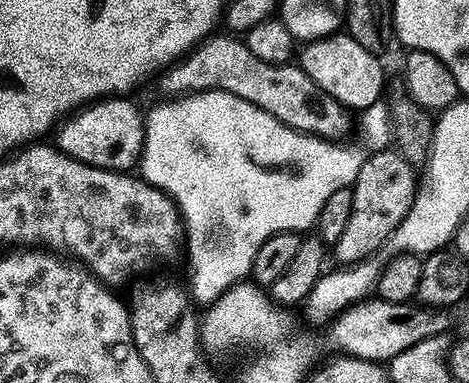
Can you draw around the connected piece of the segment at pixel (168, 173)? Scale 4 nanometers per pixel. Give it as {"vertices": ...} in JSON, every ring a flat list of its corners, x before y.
{"vertices":[[205,89,204,91,200,91,199,93,188,93,181,97,176,97,173,99,162,99,162,102,159,103,158,106,155,107,151,113,147,112,145,114,144,120,146,123,146,142,142,144,142,159,140,162,140,176,142,180,147,181,149,185,154,185,157,189,162,189,164,192,169,195,170,198,174,200,174,204,178,206,179,213,182,214,182,224,184,226,184,257,186,253,186,257,190,260,190,285,188,292,193,298,195,302,198,301,202,307,207,307,218,297,224,295,229,288,232,288,233,285,241,282,243,279,249,278,251,276,254,260,256,259,256,251,260,251,260,243,264,243,264,239,268,239,272,235,276,235,277,233,298,233,299,231,306,231,311,228,317,222,318,216,320,215,320,211,324,207,324,203,328,203,328,198,331,197,332,191,338,191,340,189,344,189,350,186,353,186,354,180,356,179,356,175,360,171,360,167,364,167,364,163,366,162,366,158,368,156,368,151,370,153,378,153,382,149,387,148,391,144,392,141,392,126,390,123,390,111,389,108,385,104,379,103,377,105,373,105,372,107,368,107,362,114,362,145,342,145,346,143,339,143,334,139,327,139,324,137,315,137,313,133,301,133,299,129,293,129,292,127,288,127,283,121,278,121,275,119,272,114,264,111,262,108,256,107,255,104,248,103,247,100,240,99,234,93,229,93,228,91,224,91,223,89]]}

